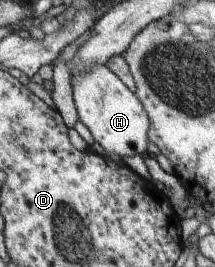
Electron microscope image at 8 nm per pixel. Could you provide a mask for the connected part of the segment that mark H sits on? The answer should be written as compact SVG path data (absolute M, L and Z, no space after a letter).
M102 64L94 66L86 74L71 74L70 82L78 120L90 130L97 150L105 156L119 154L121 158L134 154L147 155L151 119L139 97L110 68Z

